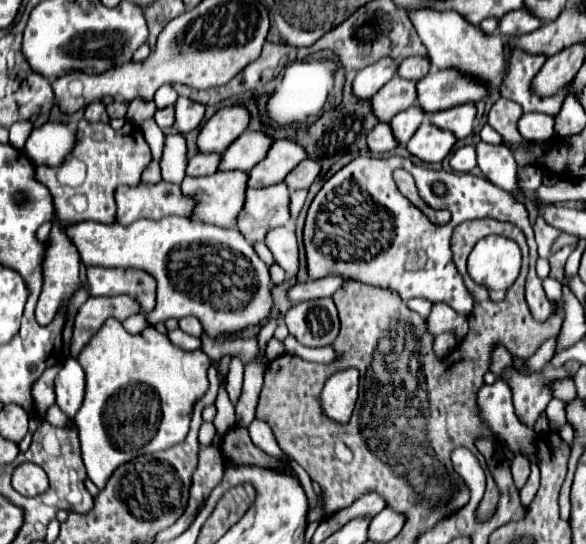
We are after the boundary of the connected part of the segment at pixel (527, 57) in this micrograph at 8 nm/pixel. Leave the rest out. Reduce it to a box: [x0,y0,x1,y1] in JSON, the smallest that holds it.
[500,48,570,116]

